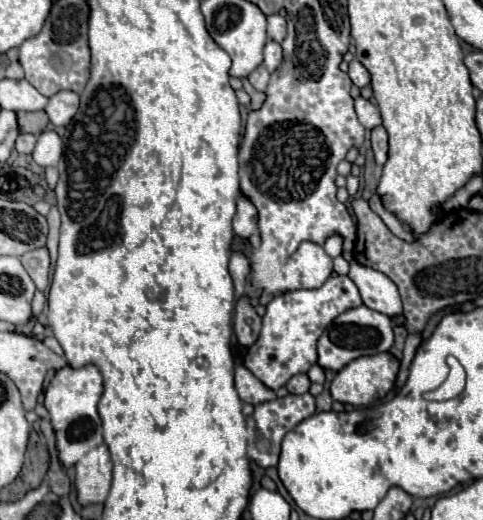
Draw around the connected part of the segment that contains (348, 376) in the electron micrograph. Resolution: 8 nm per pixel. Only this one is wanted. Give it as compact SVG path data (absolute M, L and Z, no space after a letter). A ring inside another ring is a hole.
M381 352L373 356L361 356L347 364L331 382L331 396L337 402L353 404L353 406L367 406L379 398L385 398L385 394L393 388L395 378L399 372L399 360L391 352Z

